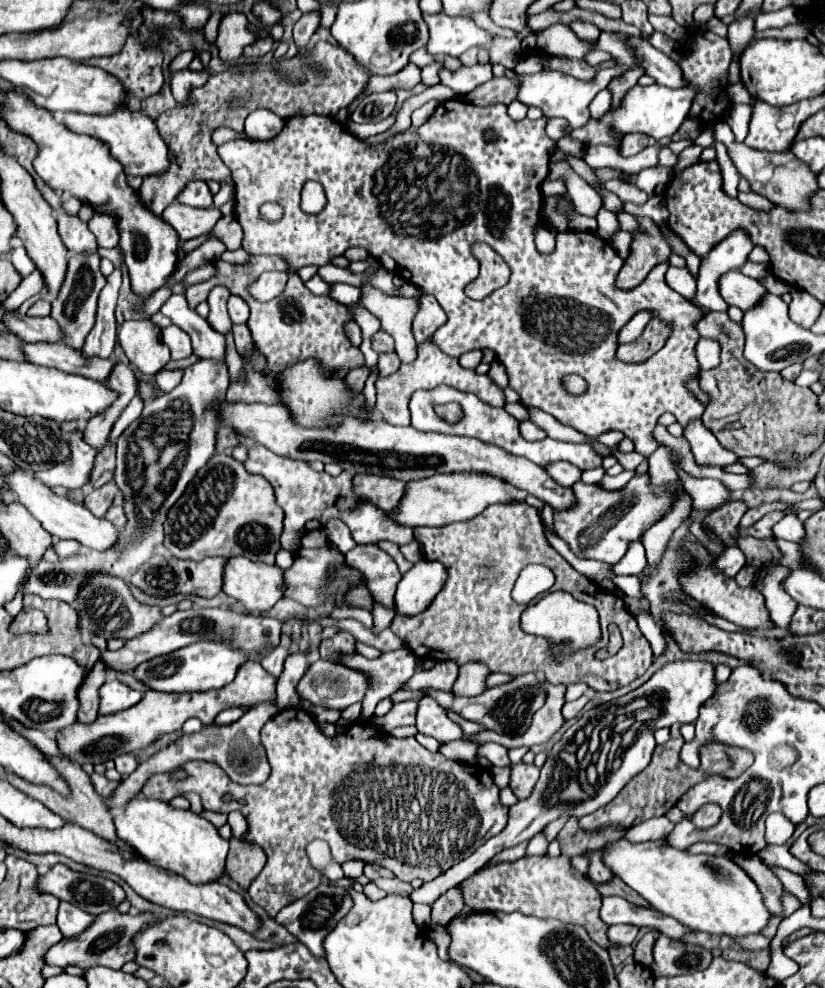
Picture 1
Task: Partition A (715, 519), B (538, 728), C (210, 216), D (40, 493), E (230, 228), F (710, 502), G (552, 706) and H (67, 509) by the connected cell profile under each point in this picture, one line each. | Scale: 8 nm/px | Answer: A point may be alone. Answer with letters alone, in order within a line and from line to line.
A
B G
C
D H
E
F

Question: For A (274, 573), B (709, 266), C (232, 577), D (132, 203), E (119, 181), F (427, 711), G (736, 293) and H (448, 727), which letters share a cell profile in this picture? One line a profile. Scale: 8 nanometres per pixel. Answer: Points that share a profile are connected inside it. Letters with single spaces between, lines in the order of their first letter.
A C
B
D E
F H
G

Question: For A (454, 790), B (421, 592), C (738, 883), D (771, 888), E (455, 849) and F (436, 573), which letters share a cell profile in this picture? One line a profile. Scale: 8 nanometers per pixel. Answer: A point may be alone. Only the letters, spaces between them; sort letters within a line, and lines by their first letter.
A E
B F
C
D

